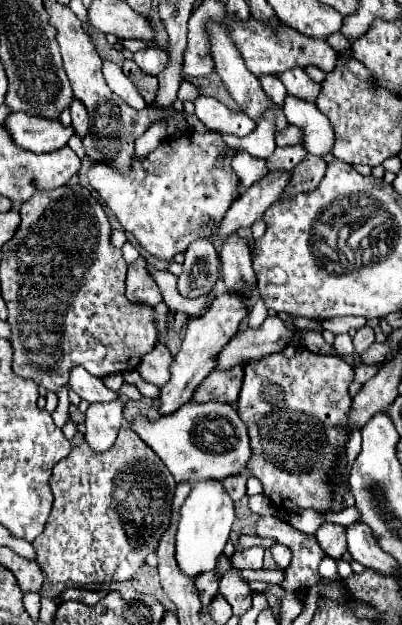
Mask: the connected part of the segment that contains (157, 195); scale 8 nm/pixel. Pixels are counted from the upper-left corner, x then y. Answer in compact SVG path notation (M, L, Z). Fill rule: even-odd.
M190 129L180 137L162 141L144 163L134 159L128 175L120 175L108 165L94 163L88 171L88 179L124 231L132 233L156 259L172 261L172 257L186 251L194 239L212 237L212 229L220 225L220 219L240 195L238 177L230 167L236 149L228 149L224 169L214 165L216 157L226 149L228 145L222 141L220 133L206 131L202 135Z

